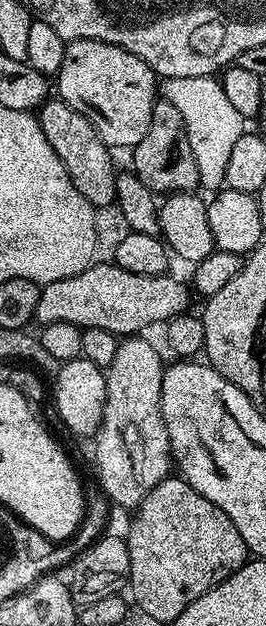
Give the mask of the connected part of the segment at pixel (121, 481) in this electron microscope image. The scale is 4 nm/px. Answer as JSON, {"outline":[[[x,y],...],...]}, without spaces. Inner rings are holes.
{"outline":[[[142,338],[123,339],[116,350],[116,358],[112,358],[112,366],[105,369],[106,401],[102,411],[102,424],[92,440],[94,464],[98,467],[97,483],[106,493],[111,505],[119,504],[127,510],[137,508],[141,500],[172,472],[170,439],[160,406],[164,363],[162,364],[161,354],[148,341],[138,339]]]}

